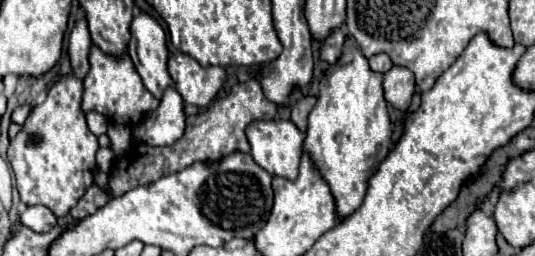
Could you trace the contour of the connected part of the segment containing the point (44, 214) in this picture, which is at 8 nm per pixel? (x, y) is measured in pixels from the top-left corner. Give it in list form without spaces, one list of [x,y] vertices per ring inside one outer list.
[[[37,204],[27,206],[27,210],[21,214],[21,222],[33,232],[51,232],[51,228],[57,226],[57,216],[49,208]]]

